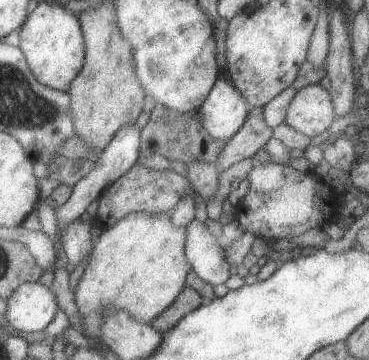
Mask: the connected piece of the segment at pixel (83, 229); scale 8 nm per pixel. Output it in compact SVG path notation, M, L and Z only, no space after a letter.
M74 220L69 226L62 230L62 244L64 252L67 254L69 263L74 268L77 264L83 262L83 258L93 252L93 244L91 244L91 227L92 224L85 224L83 220Z

